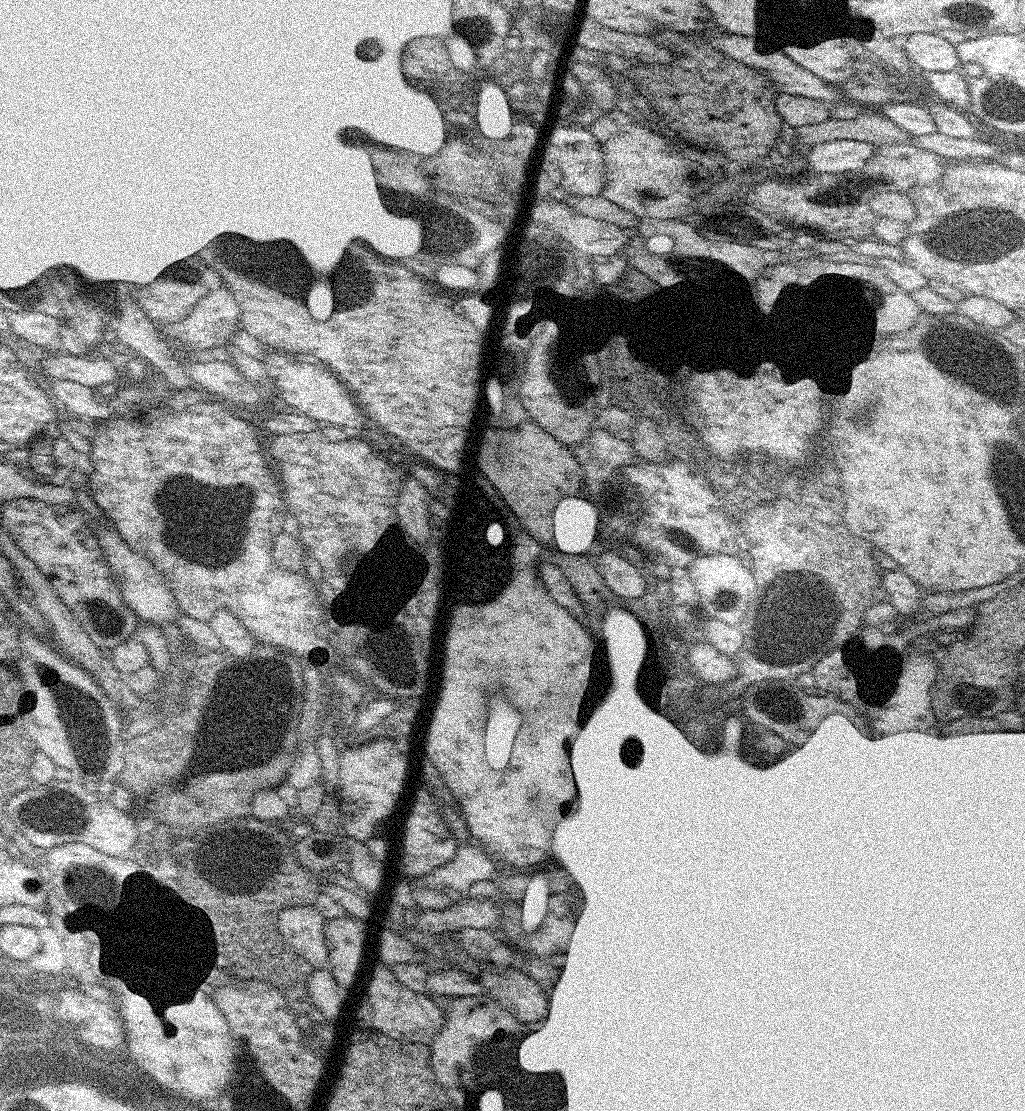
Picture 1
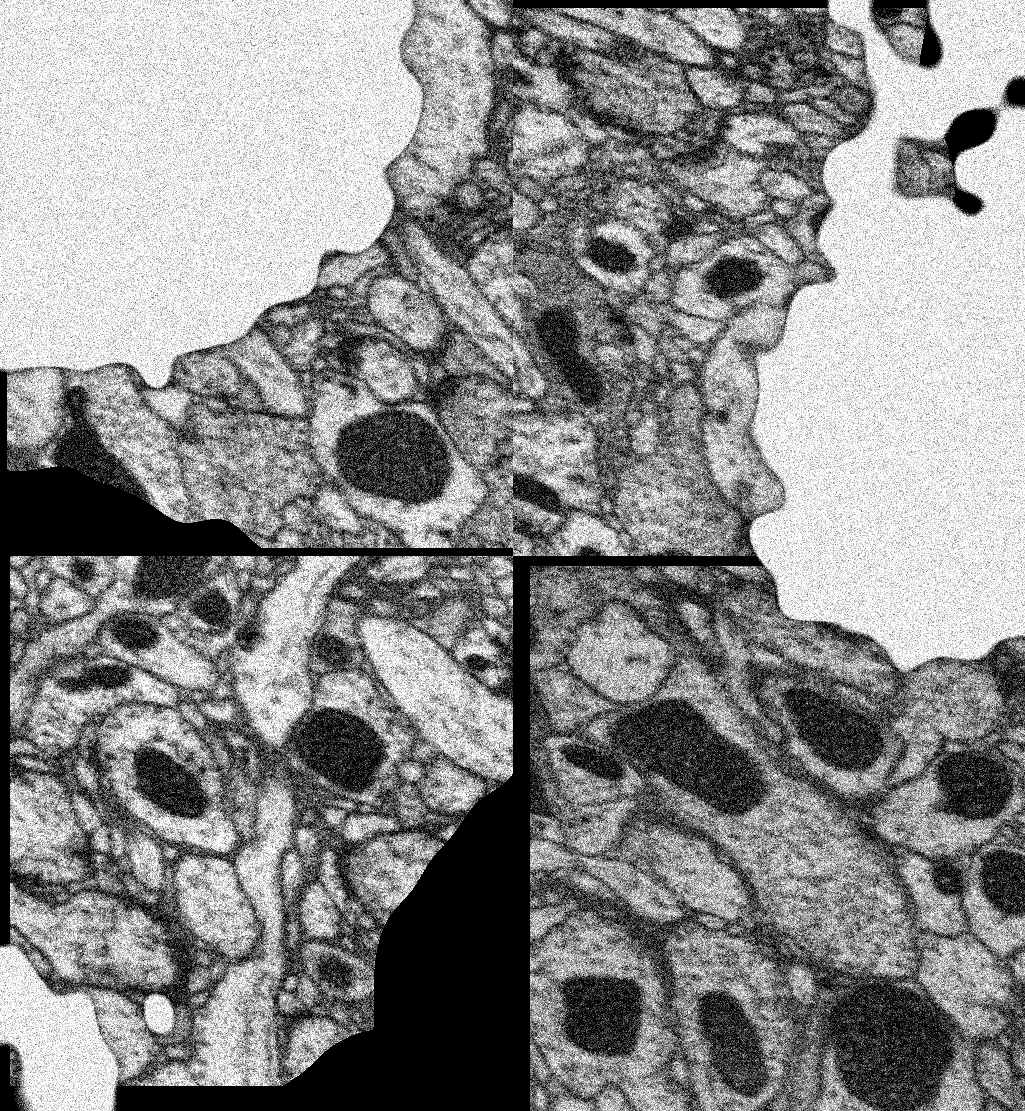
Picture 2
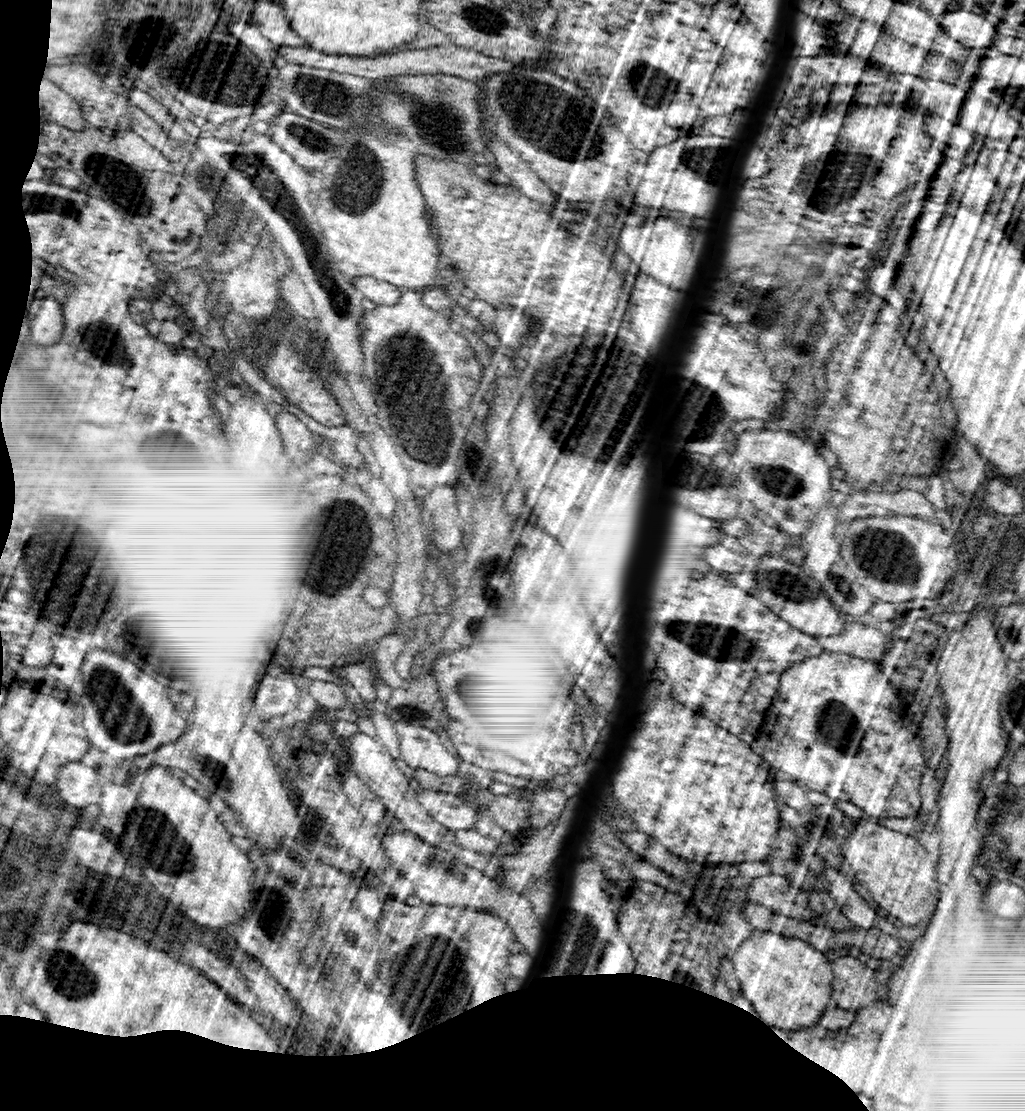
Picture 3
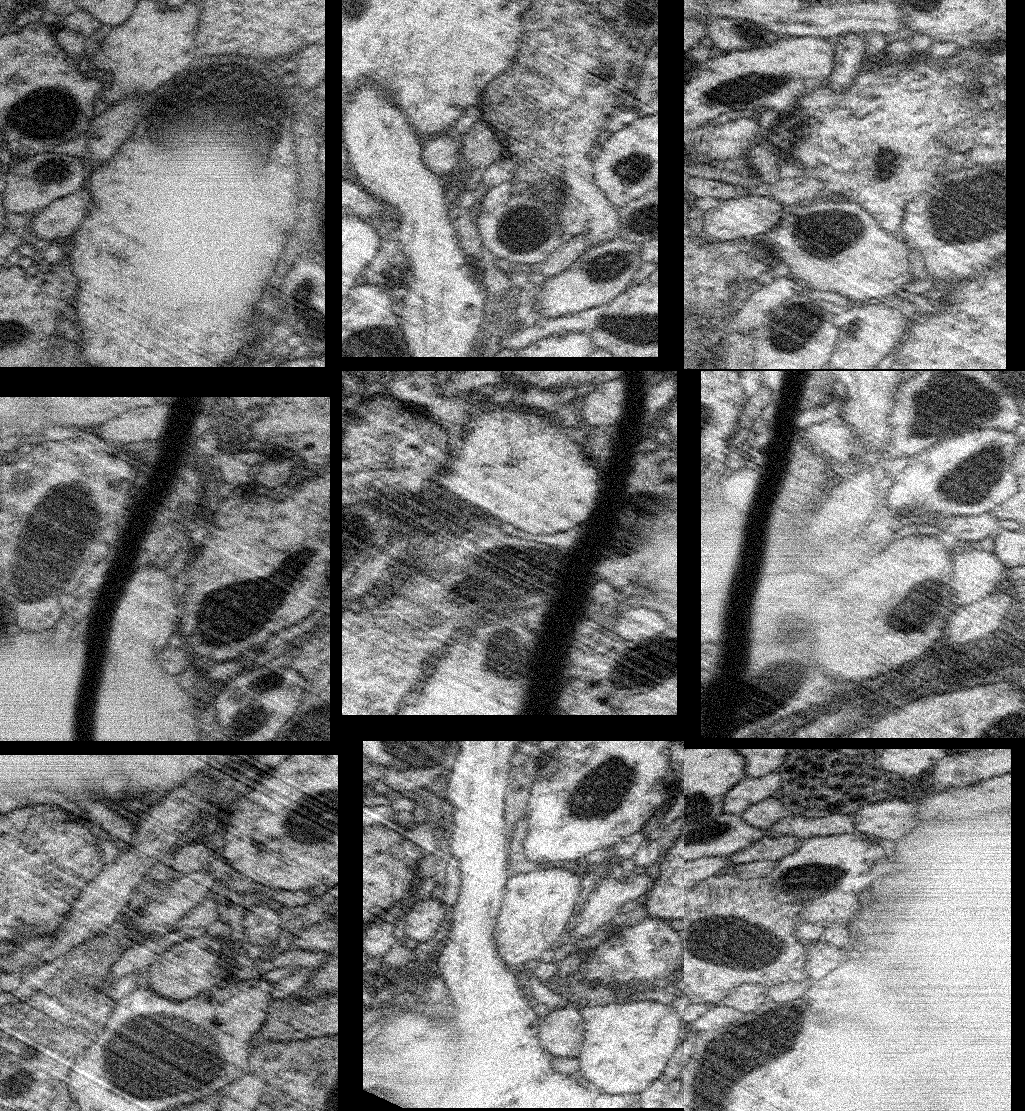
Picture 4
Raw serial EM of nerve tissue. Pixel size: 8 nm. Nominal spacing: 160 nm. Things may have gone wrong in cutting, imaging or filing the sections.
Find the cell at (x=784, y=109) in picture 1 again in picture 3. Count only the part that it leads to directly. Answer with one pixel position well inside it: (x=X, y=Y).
(x=970, y=30)

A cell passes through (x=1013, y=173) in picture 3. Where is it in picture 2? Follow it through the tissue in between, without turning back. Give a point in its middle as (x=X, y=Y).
(x=773, y=236)

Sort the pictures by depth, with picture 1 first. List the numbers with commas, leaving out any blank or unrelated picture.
1, 2, 4, 3

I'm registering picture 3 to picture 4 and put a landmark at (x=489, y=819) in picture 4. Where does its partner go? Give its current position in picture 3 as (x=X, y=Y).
(x=957, y=790)

